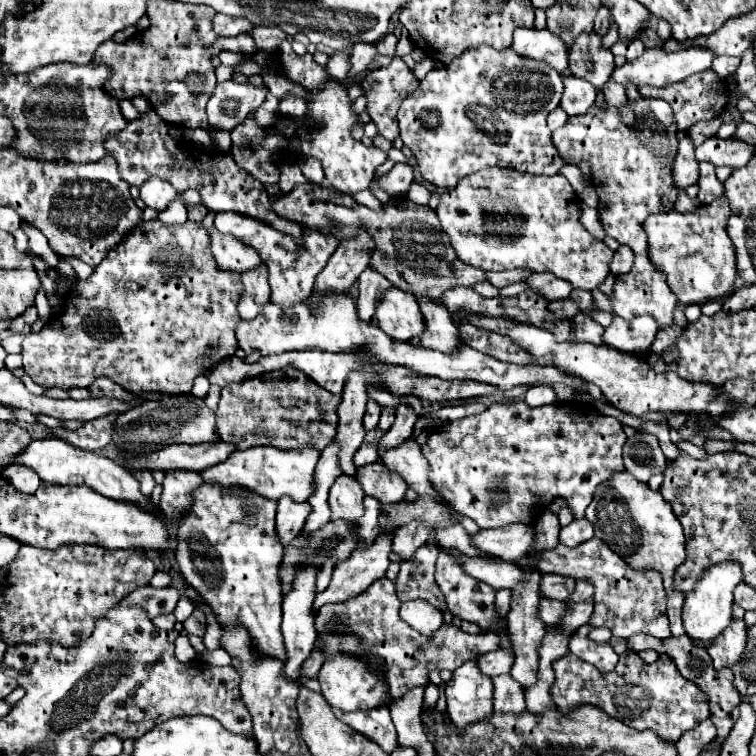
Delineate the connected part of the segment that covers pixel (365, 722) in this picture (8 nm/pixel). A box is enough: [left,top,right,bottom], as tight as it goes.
[333,706,399,754]

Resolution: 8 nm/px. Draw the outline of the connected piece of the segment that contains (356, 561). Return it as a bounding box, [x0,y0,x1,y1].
[315,512,393,610]

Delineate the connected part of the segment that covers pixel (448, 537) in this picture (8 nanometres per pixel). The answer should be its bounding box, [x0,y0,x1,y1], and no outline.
[433,526,495,560]

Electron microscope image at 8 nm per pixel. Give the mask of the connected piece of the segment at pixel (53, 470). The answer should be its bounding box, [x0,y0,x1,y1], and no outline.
[15,438,155,510]

